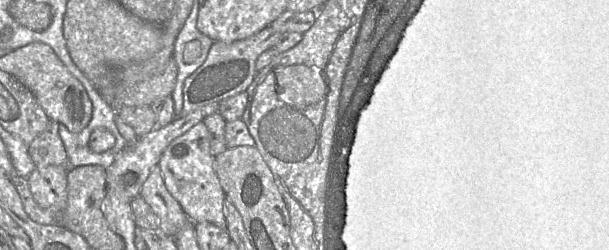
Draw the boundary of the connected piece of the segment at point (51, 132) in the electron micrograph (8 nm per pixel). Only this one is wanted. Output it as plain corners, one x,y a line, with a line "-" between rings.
50,121
46,129
31,142
29,155
36,168
50,165
70,167
66,149
59,135
58,122

